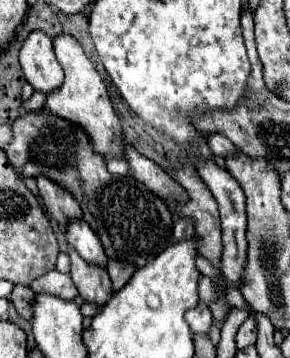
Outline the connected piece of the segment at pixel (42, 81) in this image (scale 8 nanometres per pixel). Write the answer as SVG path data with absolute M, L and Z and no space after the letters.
M33 31L19 53L19 63L23 67L25 79L35 91L51 93L59 83L63 83L63 69L53 53L51 37L43 31Z

